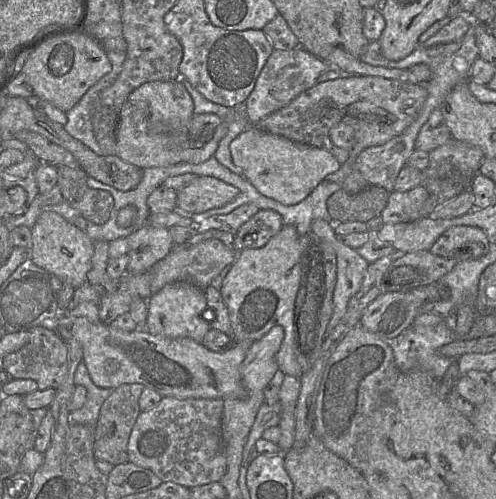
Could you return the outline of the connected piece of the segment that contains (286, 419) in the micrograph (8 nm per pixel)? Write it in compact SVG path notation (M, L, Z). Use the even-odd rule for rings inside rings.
M285 375L280 387L279 404L281 405L281 417L278 427L281 430L281 438L278 442L280 453L293 448L296 424L296 407L300 394L300 379L291 375Z

